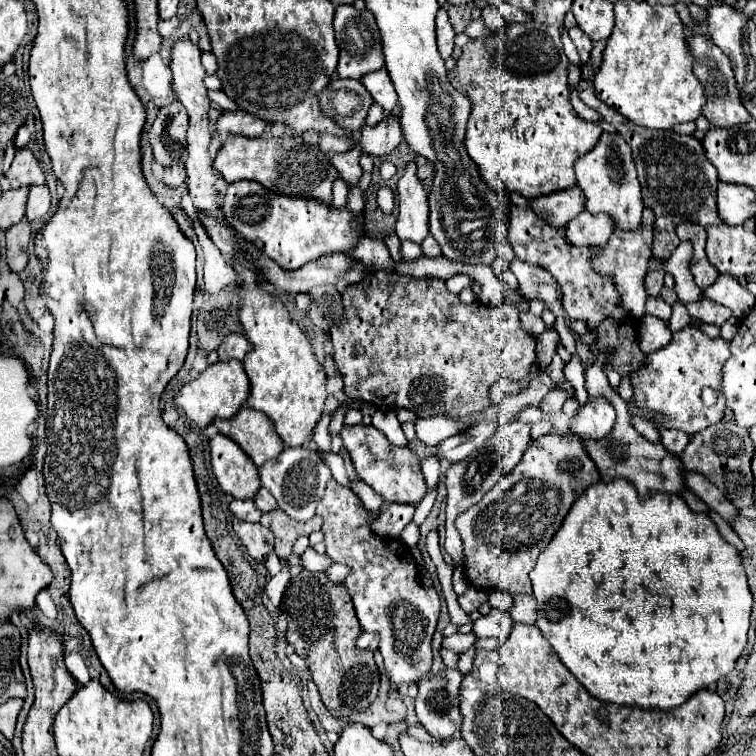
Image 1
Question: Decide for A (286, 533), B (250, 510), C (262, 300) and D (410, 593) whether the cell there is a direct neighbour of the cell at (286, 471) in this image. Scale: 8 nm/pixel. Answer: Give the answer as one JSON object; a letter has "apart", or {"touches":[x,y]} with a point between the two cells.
{"A":{"touches":[292,518]},"B":"apart","C":{"touches":[294,447]},"D":{"touches":[322,496]}}

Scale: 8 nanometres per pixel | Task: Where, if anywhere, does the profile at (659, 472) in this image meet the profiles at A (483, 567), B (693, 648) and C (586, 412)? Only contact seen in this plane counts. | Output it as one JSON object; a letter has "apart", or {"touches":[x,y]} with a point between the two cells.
{"A":{"touches":[590,459]},"B":{"touches":[637,489]},"C":{"touches":[615,417]}}

